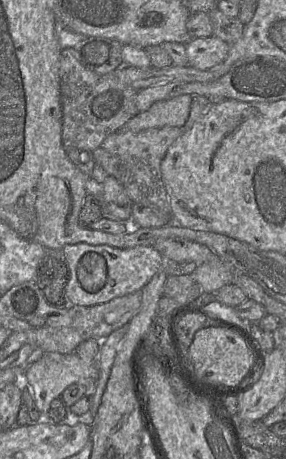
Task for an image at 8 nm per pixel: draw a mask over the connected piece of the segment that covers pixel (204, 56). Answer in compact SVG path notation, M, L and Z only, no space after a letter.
M215 35L192 38L185 44L188 65L208 70L221 64L228 56L230 45Z

